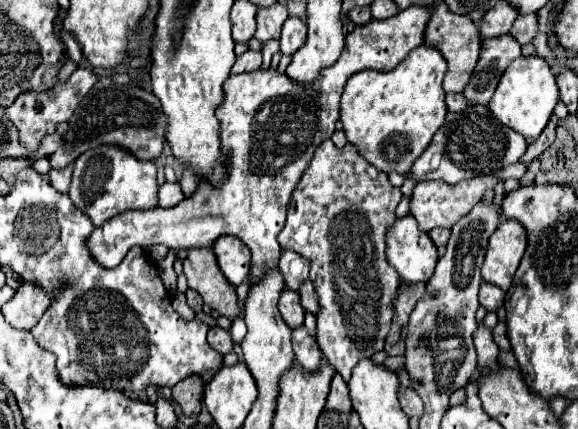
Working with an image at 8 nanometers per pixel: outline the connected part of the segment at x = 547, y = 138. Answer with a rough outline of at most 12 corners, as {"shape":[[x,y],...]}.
{"shape":[[558,116],[550,118],[546,132],[534,140],[522,162],[538,158],[556,138]]}

